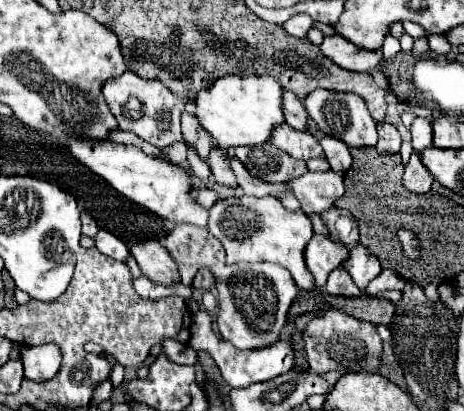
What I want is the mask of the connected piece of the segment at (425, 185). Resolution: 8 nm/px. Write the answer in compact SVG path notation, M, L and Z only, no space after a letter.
M413 151L409 163L405 165L403 185L413 193L427 193L431 189L431 183L433 183L433 175L423 167L421 155Z

